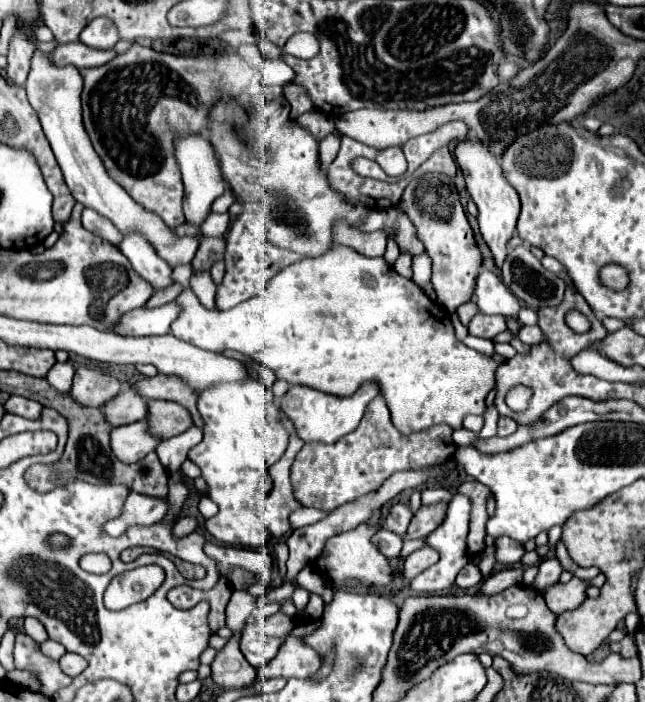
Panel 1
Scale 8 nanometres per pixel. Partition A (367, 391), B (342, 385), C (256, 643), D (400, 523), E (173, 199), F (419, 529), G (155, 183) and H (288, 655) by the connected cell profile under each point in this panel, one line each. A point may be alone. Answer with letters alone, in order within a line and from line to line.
A
B
C
D
E G
F
H

